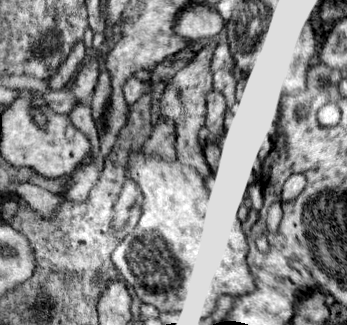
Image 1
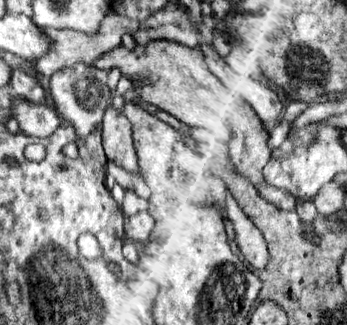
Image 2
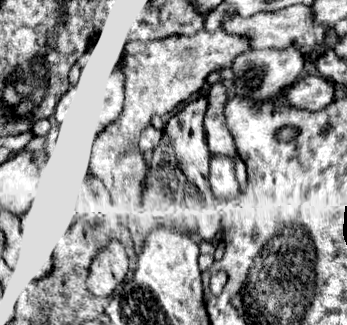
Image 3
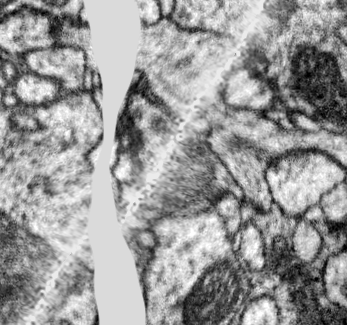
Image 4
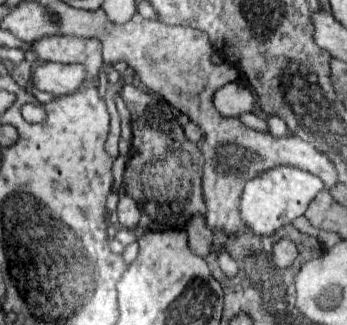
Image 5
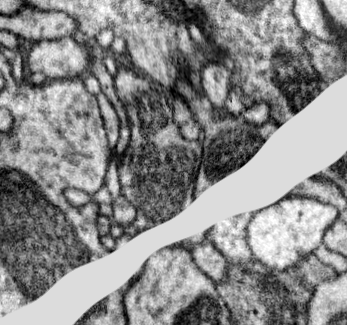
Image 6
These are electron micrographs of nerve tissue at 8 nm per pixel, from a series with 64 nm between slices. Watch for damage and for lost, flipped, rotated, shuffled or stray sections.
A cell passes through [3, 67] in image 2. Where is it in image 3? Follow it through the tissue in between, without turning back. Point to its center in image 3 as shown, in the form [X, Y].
[346, 49]

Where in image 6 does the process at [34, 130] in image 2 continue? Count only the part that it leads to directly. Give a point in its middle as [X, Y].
[55, 59]

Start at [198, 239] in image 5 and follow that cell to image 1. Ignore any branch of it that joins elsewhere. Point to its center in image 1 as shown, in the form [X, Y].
[161, 144]

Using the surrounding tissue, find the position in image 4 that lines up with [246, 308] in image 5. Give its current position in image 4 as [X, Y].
[267, 299]

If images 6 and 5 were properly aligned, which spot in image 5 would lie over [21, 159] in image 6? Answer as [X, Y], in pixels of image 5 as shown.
[33, 178]

